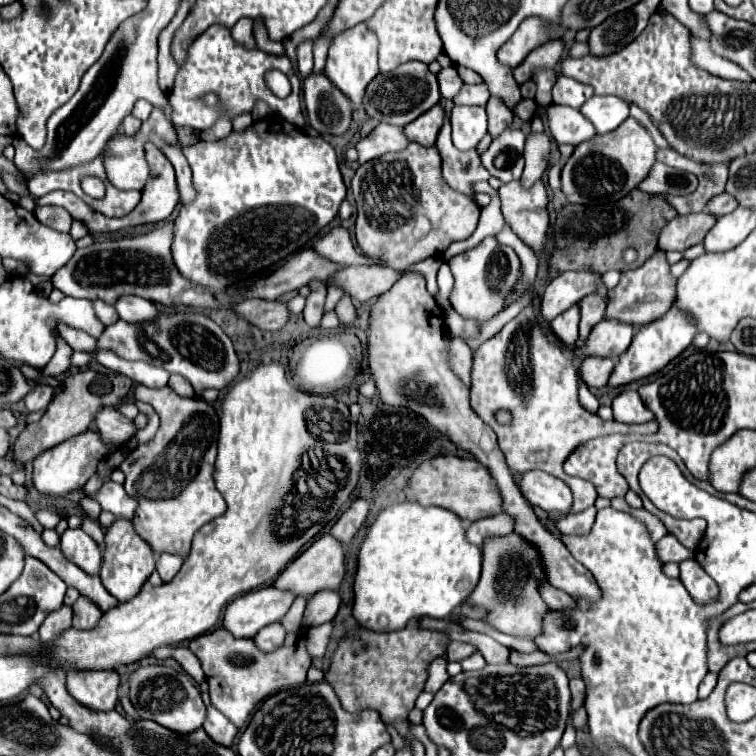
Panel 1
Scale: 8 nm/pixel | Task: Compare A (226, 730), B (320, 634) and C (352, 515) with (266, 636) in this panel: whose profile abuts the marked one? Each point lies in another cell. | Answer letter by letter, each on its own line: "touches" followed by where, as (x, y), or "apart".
A: apart
B: apart
C: apart

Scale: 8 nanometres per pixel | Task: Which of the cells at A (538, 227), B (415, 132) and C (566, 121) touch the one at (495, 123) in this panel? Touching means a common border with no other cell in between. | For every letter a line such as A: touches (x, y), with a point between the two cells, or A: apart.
A: apart
B: apart
C: apart

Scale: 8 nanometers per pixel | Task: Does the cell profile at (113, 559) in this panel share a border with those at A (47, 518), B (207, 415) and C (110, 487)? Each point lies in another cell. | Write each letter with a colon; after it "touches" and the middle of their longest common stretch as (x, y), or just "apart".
A: apart
B: touches (142, 538)
C: touches (124, 517)

